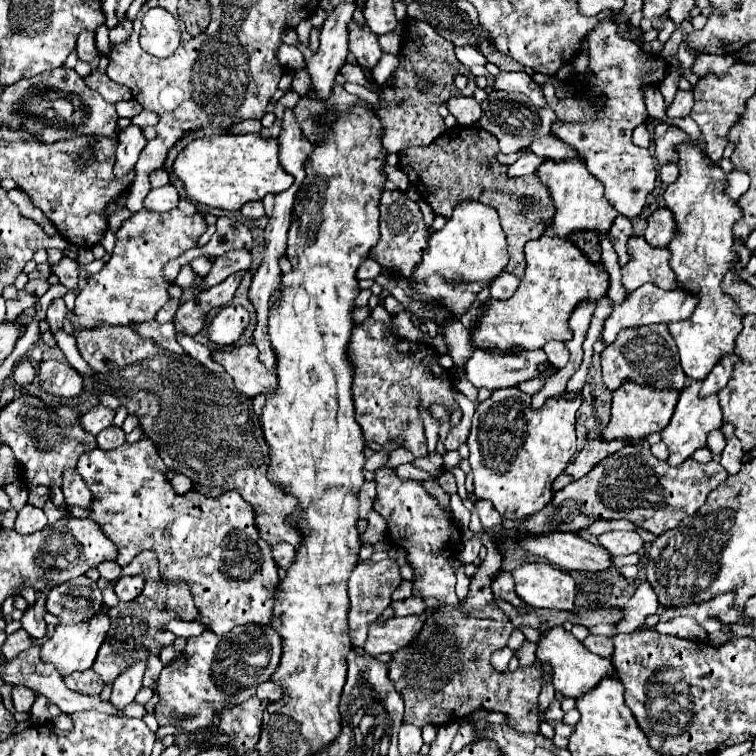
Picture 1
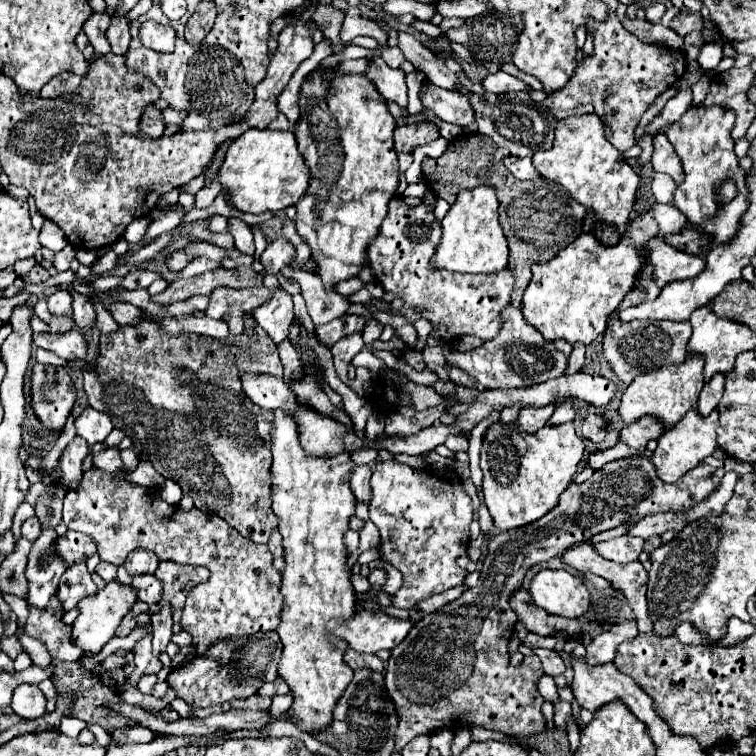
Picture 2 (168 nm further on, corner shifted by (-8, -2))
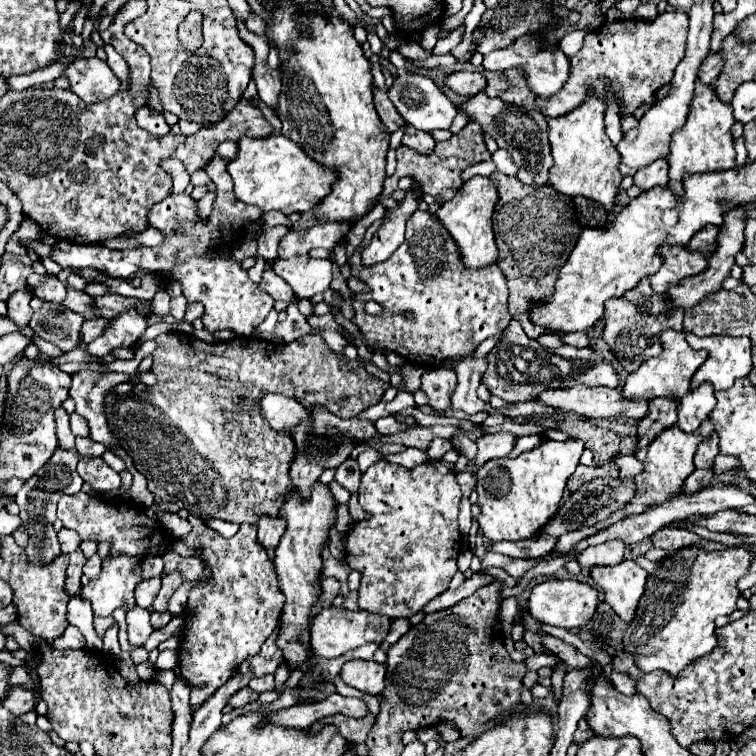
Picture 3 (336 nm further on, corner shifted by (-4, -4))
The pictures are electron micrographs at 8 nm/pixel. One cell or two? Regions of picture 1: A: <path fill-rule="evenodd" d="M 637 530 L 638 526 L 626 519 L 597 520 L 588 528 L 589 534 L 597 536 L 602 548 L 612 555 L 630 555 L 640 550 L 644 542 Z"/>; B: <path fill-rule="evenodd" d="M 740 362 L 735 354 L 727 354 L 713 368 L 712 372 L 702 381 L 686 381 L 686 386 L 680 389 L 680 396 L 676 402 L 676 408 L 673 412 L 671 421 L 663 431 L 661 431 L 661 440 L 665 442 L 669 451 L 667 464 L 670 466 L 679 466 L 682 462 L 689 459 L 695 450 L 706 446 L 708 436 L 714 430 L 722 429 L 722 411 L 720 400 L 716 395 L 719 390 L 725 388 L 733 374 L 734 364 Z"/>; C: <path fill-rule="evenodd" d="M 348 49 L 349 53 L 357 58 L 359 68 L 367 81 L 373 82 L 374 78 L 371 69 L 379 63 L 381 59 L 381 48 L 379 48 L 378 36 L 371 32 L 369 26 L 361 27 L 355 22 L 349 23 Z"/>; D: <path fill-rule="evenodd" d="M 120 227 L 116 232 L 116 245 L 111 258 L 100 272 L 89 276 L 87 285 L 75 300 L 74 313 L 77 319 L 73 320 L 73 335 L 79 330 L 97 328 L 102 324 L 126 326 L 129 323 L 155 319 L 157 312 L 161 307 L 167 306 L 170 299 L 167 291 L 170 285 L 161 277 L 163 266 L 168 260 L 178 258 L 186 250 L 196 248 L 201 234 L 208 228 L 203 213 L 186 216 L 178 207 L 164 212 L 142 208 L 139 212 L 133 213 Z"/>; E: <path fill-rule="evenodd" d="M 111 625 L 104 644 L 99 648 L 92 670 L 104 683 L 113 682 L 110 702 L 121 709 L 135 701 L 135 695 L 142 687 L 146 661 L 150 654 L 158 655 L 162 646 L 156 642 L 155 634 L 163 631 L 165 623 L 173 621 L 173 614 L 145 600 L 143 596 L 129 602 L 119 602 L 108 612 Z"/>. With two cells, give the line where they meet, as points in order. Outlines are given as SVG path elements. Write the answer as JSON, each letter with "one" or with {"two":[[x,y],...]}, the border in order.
{"A":{"two":[[635,531],[612,530],[600,533],[597,536]]},"B":{"two":[[702,381],[698,394],[701,397],[715,394]]},"C":"one","D":"one","E":{"two":[[145,661],[136,660],[111,681]]}}

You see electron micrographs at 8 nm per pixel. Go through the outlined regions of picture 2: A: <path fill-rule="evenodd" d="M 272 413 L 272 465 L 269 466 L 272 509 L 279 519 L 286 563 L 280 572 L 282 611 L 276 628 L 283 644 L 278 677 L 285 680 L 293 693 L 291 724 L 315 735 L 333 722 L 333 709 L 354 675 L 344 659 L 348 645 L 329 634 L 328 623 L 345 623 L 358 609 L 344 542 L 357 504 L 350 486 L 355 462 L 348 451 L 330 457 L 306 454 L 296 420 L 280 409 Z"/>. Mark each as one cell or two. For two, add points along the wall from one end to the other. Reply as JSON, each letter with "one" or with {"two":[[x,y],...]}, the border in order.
{"A":"one"}

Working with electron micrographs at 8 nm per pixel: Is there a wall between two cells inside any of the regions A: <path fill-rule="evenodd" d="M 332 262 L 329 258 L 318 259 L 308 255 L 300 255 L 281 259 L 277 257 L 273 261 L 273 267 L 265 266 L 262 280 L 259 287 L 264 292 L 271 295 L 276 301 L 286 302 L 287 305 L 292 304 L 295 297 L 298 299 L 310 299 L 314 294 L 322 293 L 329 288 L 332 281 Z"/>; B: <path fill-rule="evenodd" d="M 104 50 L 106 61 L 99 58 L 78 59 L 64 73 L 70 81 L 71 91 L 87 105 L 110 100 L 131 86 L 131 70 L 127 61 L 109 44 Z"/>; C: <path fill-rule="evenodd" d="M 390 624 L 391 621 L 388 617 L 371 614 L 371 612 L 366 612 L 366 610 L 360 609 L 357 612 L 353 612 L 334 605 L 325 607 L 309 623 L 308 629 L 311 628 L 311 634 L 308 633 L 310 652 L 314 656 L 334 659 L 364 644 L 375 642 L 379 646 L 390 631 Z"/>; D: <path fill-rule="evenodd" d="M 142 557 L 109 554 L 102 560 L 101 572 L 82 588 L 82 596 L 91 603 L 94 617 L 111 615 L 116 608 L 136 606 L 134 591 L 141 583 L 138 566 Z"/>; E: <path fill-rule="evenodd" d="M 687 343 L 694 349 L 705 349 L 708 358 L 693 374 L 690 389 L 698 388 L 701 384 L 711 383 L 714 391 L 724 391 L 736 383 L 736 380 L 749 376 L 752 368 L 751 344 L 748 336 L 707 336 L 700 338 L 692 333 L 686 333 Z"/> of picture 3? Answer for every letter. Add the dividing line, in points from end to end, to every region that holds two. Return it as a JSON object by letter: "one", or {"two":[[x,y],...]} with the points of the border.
{"A":{"two":[[272,268],[293,290],[295,296]]},"B":{"two":[[106,60],[108,67],[121,82],[120,90]]},"C":"one","D":"one","E":"one"}

